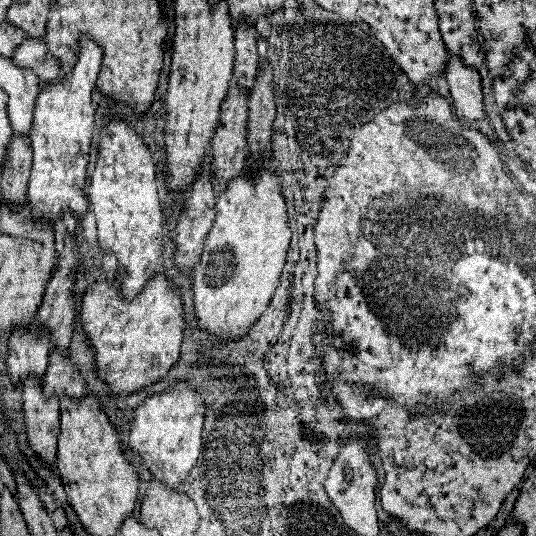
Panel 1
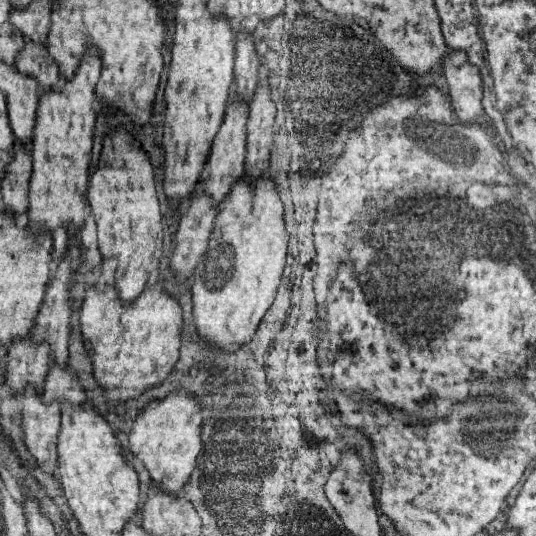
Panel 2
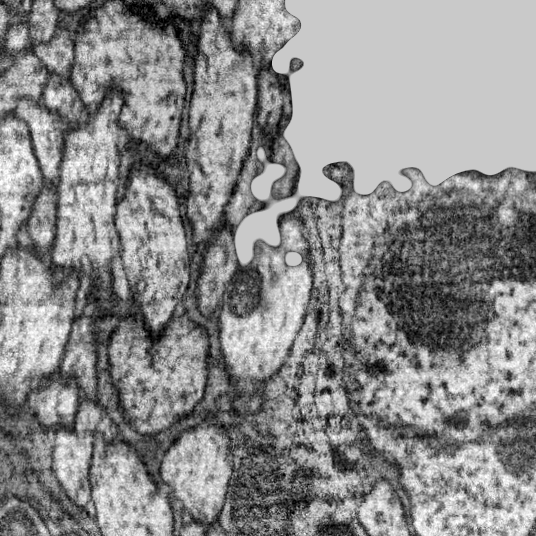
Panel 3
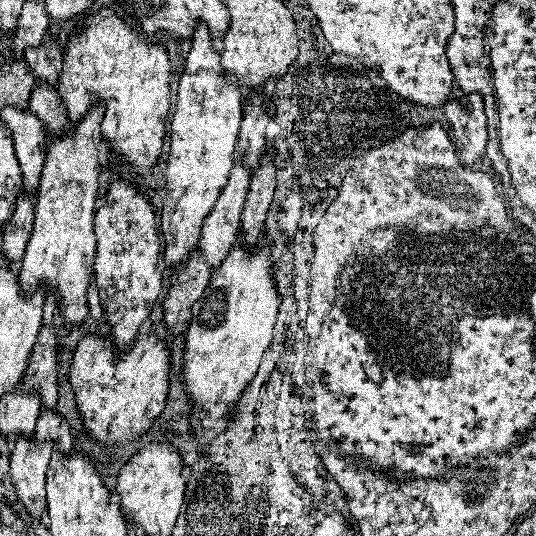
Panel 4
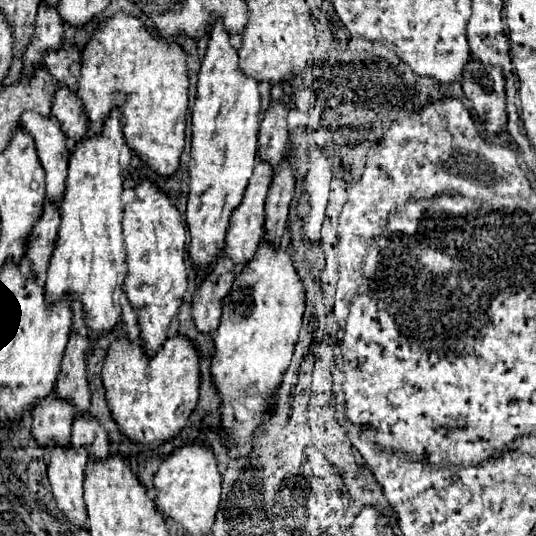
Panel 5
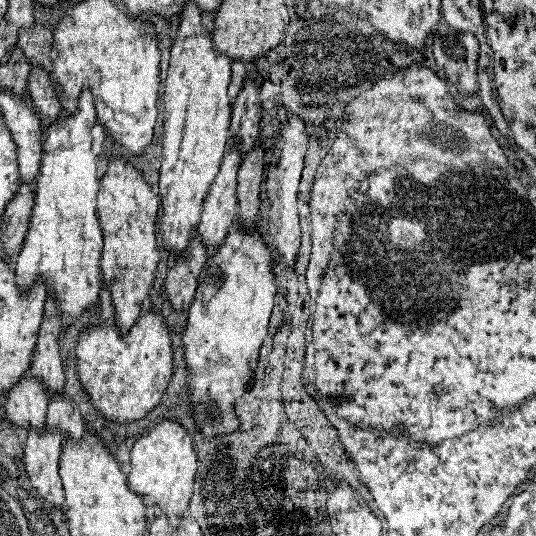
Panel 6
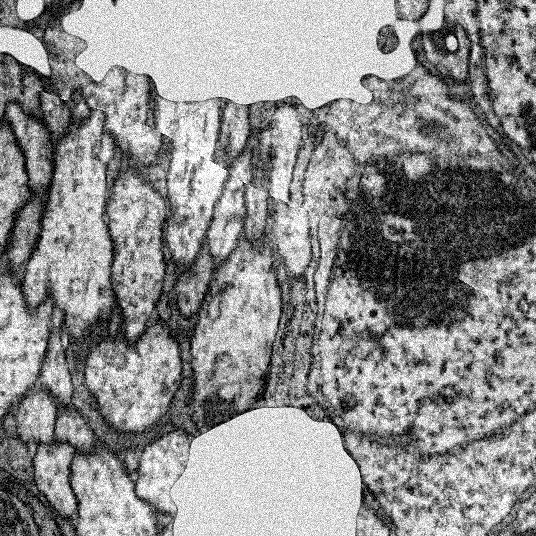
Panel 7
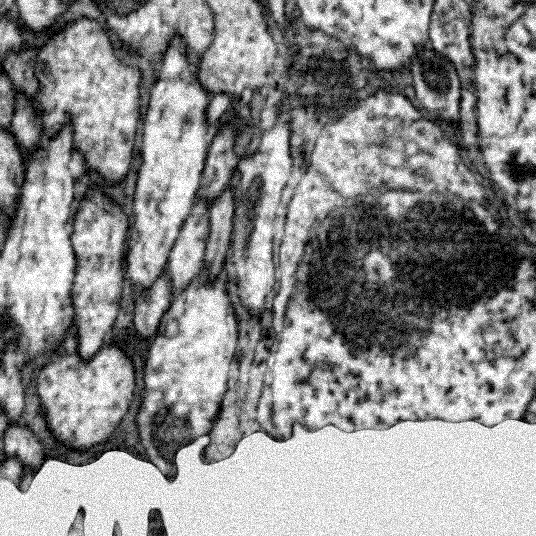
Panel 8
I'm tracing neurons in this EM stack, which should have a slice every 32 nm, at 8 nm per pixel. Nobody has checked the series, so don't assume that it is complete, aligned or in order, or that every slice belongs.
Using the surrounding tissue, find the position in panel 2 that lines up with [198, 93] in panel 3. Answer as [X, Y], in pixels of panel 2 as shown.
[175, 69]

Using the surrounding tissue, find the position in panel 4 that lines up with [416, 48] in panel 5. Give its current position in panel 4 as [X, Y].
[398, 66]

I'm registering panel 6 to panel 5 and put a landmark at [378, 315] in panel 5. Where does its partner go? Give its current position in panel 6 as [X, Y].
[352, 286]

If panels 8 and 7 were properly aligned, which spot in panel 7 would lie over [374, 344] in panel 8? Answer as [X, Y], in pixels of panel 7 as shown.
[417, 312]

